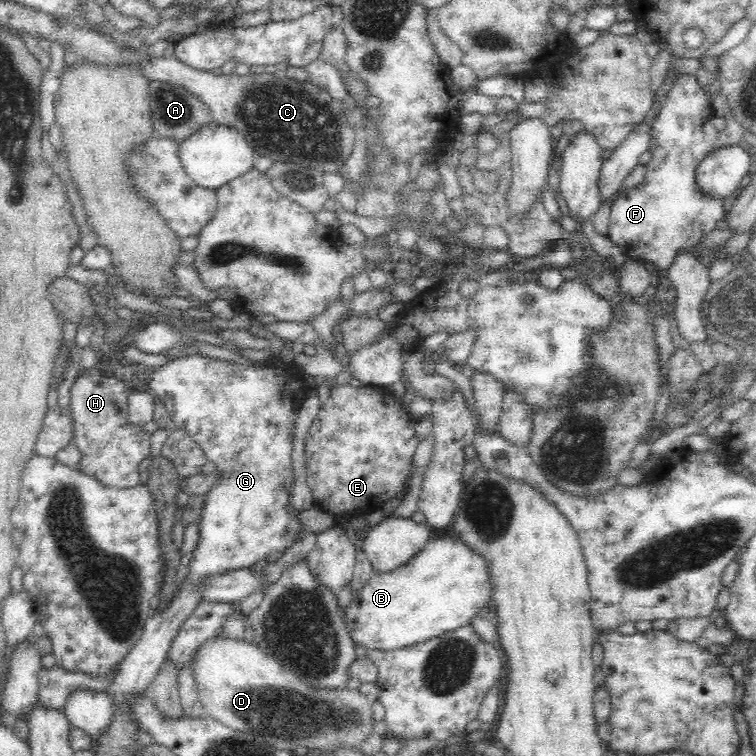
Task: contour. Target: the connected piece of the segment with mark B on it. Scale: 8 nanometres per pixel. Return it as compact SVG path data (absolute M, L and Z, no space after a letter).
M442 536L430 540L414 558L402 566L389 571L373 570L370 580L358 592L352 593L343 620L356 645L360 644L368 651L400 650L465 626L490 598L490 583L484 559L470 551L457 537Z

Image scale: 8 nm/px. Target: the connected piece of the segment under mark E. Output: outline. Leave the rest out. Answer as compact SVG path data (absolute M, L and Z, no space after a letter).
M335 385L325 391L321 407L307 431L305 439L306 483L308 483L308 487L310 487L310 491L314 497L314 506L325 512L330 512L334 517L348 514L361 514L364 516L381 509L386 501L396 497L407 488L407 483L410 479L408 476L411 474L412 457L420 440L416 437L417 435L414 430L415 420L412 419L409 412L402 407L398 400L391 390L376 385Z

